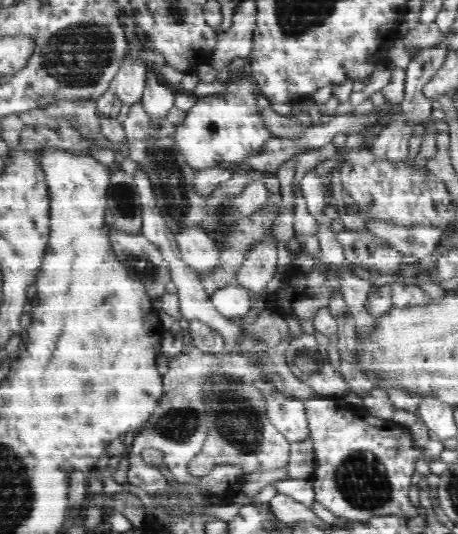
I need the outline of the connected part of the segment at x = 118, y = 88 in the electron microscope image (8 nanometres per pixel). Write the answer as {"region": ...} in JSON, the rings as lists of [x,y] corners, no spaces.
{"region":[[[127,53],[127,57],[121,61],[113,81],[109,83],[109,90],[125,105],[131,106],[143,97],[146,75],[146,64],[141,59],[137,61]]]}

